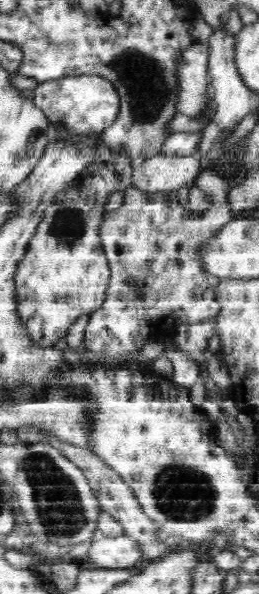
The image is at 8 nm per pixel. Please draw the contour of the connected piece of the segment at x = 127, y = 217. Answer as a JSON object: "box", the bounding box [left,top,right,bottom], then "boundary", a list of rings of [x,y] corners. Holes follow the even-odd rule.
{"box":[84,187,235,358],"boundary":[[[135,187],[125,190],[123,204],[108,211],[108,220],[102,224],[100,239],[111,268],[111,278],[103,303],[90,313],[84,331],[84,346],[90,349],[93,358],[103,354],[126,355],[140,351],[144,344],[153,339],[172,337],[180,324],[204,322],[219,313],[218,303],[214,300],[214,285],[218,280],[202,272],[195,254],[195,246],[202,237],[207,237],[218,227],[235,218],[234,207],[226,203],[221,207],[212,206],[203,214],[190,213],[186,206],[178,204],[177,194],[140,193]],[[134,282],[140,288],[134,289]]]}

